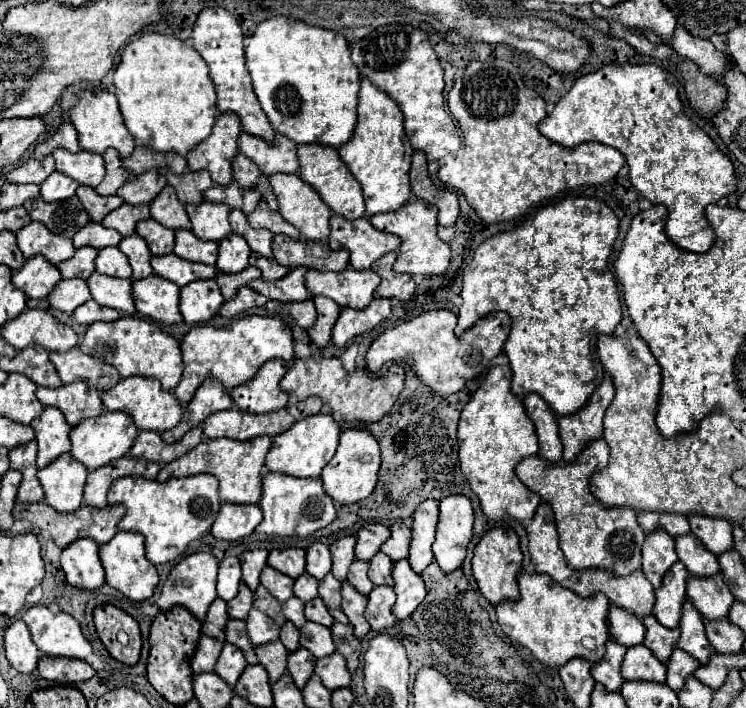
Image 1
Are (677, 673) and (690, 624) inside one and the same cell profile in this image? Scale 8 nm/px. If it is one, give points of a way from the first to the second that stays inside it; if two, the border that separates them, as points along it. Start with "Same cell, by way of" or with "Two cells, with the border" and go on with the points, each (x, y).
Two cells, with the border (676, 647), (680, 648), (680, 650), (683, 650), (684, 652), (687, 652), (690, 656), (692, 656), (692, 658), (695, 658), (701, 665)

